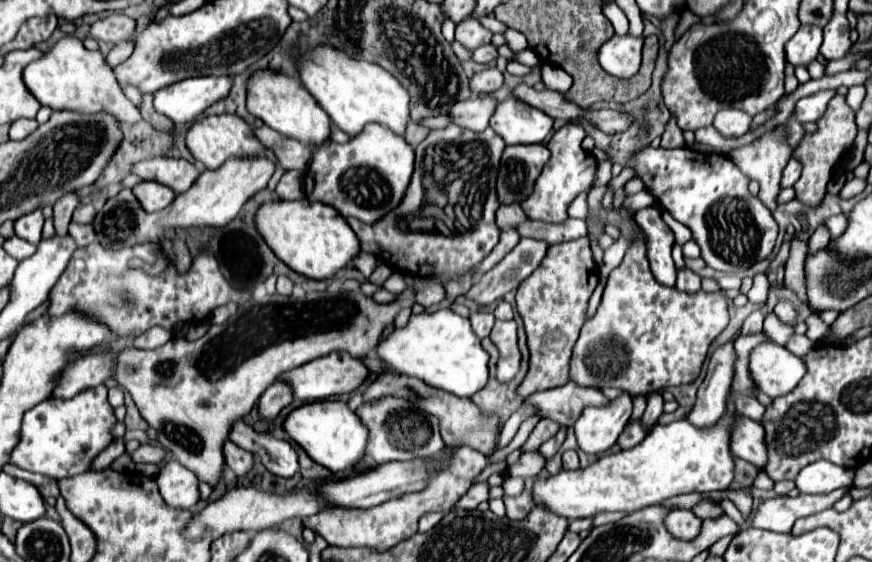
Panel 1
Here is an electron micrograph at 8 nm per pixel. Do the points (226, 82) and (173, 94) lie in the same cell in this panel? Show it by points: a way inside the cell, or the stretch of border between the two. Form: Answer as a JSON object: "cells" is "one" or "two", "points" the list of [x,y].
{"cells":"one","points":[[221,87]]}

